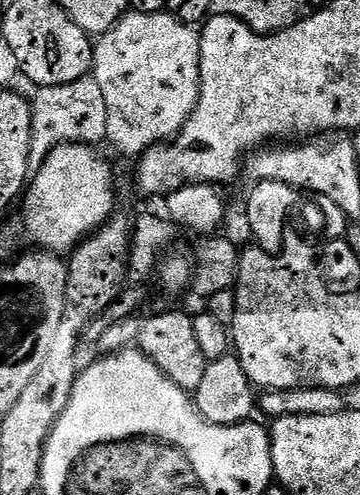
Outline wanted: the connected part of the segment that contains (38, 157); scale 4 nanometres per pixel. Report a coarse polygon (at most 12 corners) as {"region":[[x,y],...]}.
{"region":[[91,74],[32,97],[28,174],[59,145],[104,143],[107,106]]}

